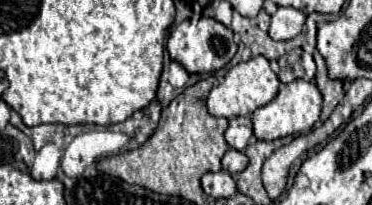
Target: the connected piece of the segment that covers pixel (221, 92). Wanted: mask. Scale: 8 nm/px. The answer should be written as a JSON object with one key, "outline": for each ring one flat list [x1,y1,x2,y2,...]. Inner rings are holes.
{"outline":[[251,57,245,63,237,63,235,67,229,69,229,73,225,75,223,83,219,83,217,87,211,89,209,97,207,97,207,107,209,113,215,117,225,117,225,119,233,119,239,115,251,115,257,107,267,105,279,91,281,81,277,79,277,75,271,71,269,61,265,57]]}

